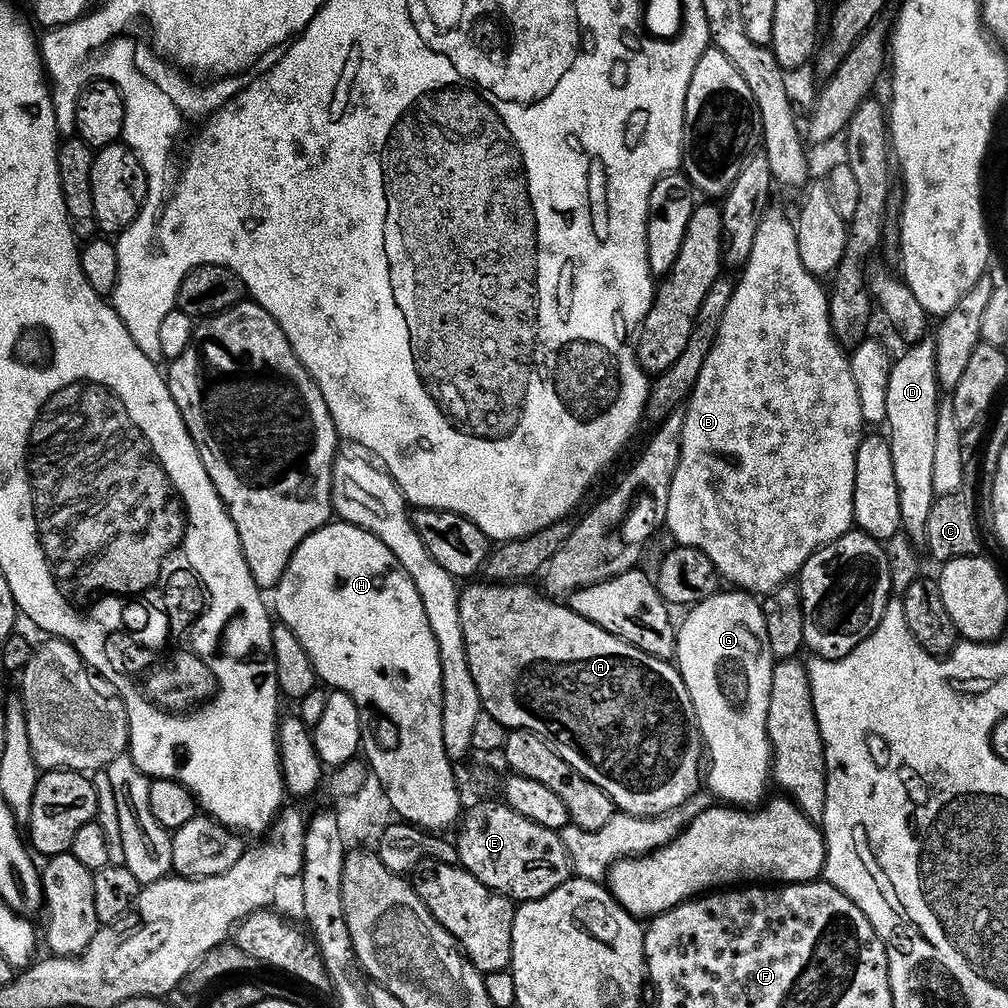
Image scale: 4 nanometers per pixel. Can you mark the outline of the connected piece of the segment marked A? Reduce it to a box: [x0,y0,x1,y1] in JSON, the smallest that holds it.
[458,582,702,817]

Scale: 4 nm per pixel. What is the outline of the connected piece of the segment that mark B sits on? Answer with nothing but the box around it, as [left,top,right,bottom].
[663,206,866,594]

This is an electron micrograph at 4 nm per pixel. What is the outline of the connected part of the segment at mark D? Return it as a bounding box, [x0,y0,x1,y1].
[884,338,942,542]

